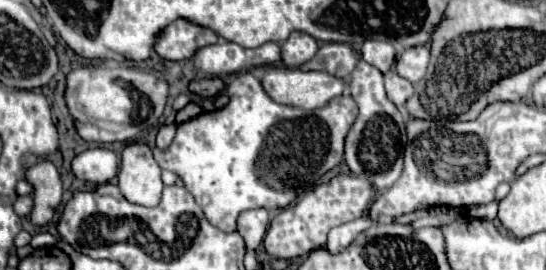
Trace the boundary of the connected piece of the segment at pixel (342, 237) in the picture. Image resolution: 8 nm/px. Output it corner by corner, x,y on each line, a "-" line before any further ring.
363,216
363,218
357,218
357,220
353,220
353,222
347,222
347,224
343,224
343,226
333,228
333,230
329,232
329,240
327,240
327,246
325,246
325,248
327,248
331,254
343,252
343,250
357,238
357,234
361,234
365,228
369,228
369,226
375,224
375,222
383,222
383,218
371,220
369,216

